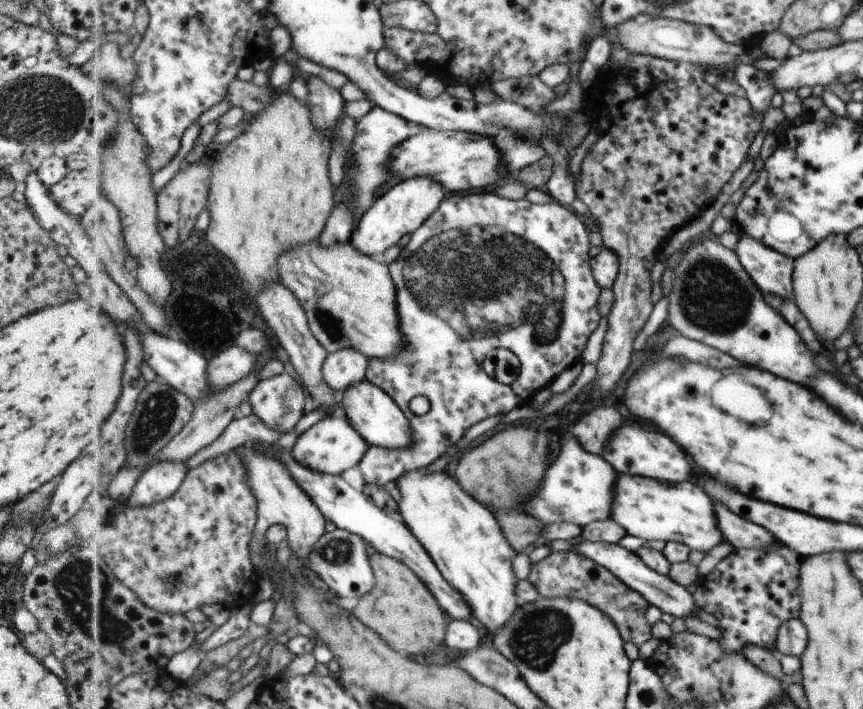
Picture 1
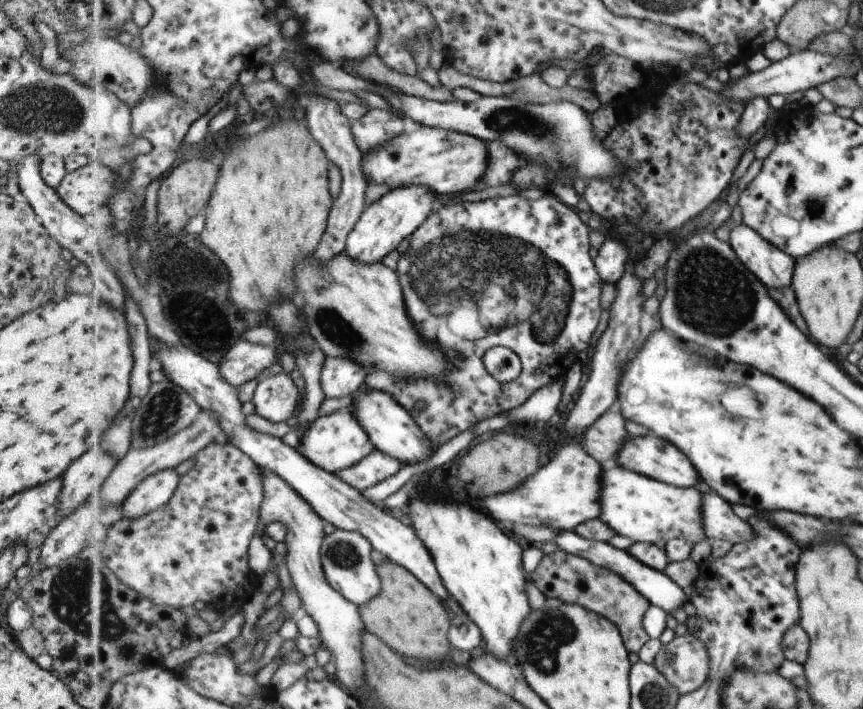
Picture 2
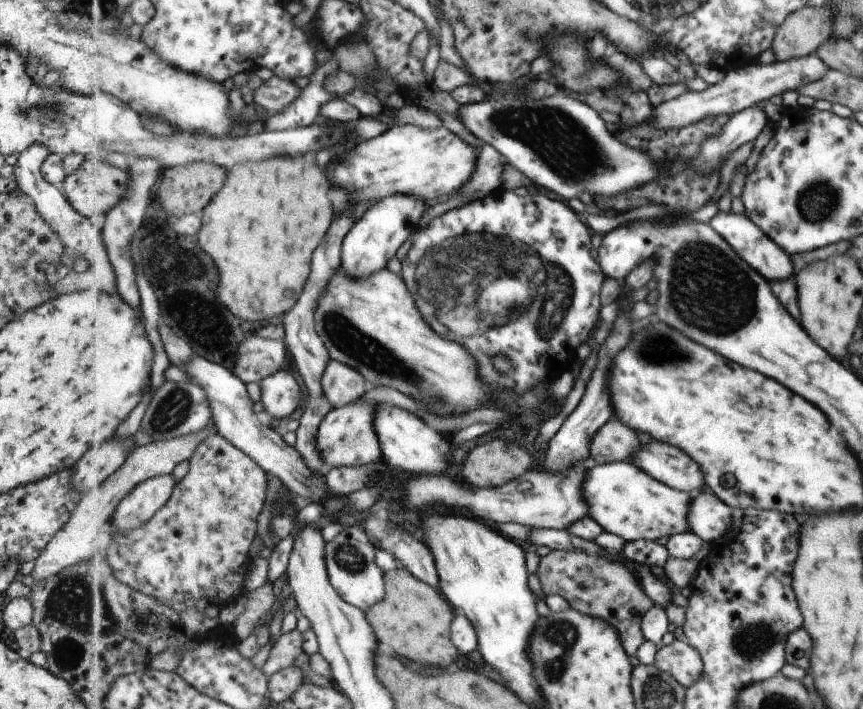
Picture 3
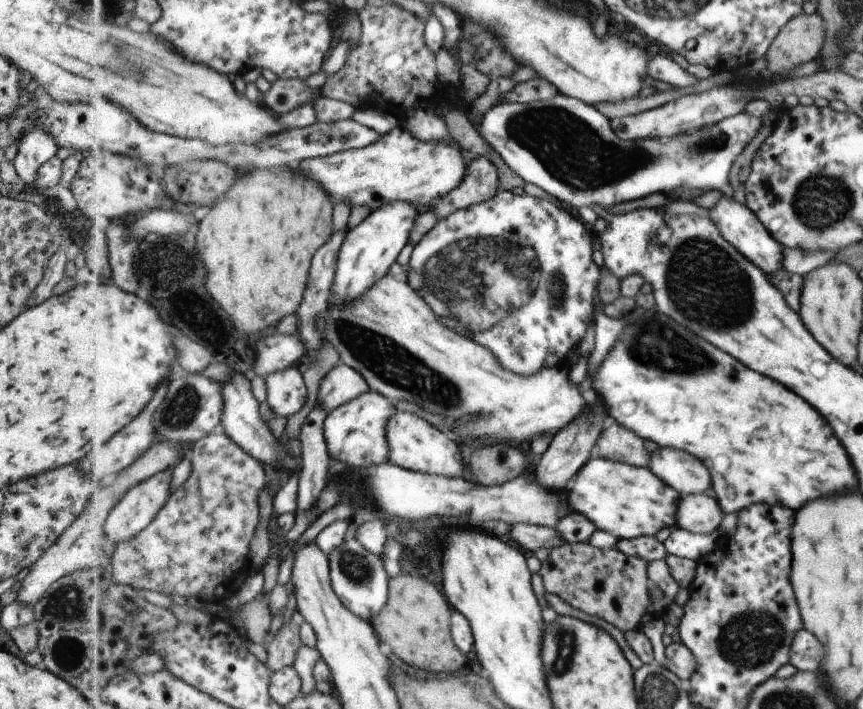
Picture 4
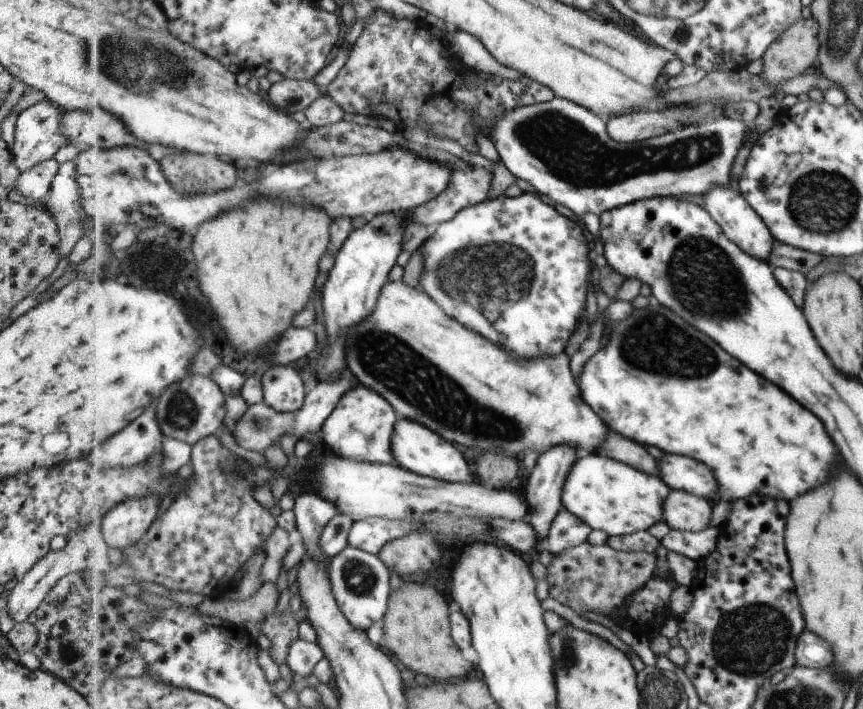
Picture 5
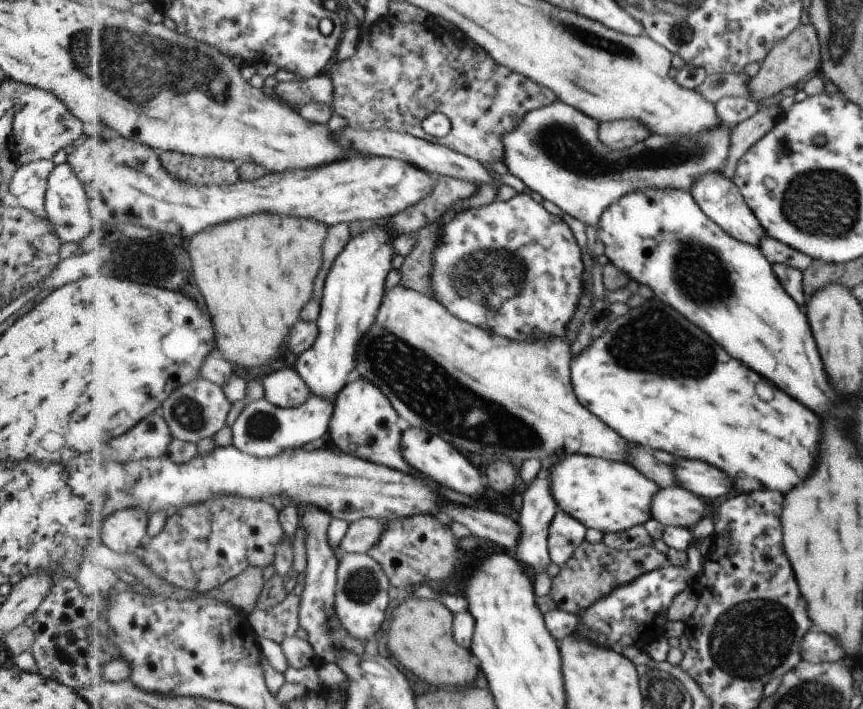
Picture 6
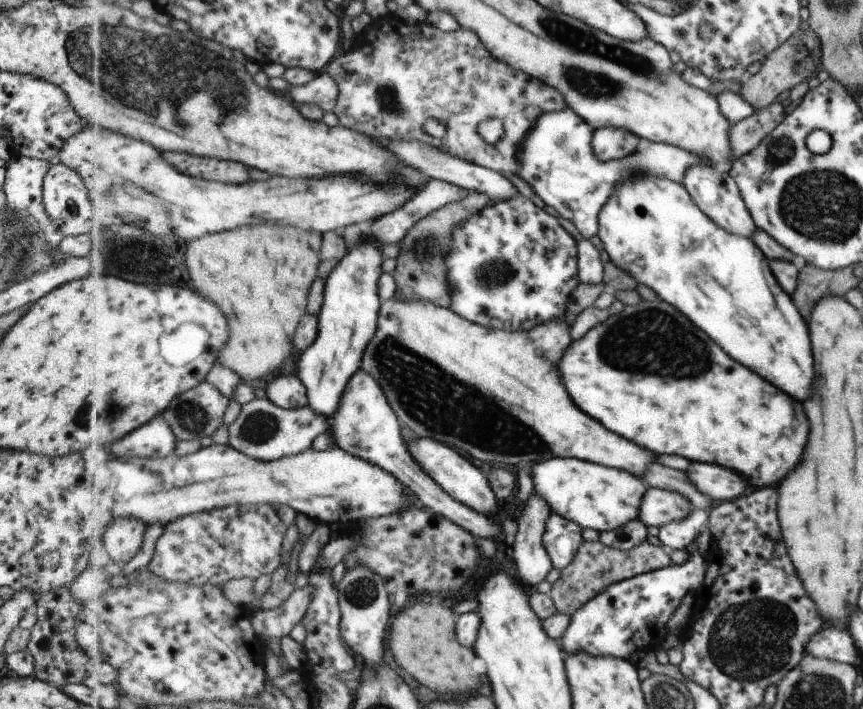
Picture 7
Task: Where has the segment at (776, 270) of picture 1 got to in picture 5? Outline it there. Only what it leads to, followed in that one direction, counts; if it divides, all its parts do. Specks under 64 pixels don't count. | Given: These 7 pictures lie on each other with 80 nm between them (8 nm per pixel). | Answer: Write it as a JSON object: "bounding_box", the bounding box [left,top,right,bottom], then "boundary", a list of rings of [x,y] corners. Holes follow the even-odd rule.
{"bounding_box":[704,187,775,264],"boundary":[[[715,187],[708,191],[704,198],[704,208],[707,209],[711,216],[722,226],[725,234],[755,258],[769,264],[769,255],[775,245],[775,240],[770,235],[766,224],[763,224],[761,217],[755,212],[755,209],[747,202],[747,199],[740,192],[735,192],[731,187]]]}

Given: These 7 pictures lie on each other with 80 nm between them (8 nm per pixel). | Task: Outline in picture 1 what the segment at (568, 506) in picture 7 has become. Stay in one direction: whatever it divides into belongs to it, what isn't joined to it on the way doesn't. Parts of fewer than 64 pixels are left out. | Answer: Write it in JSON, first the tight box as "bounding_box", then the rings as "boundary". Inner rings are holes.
{"bounding_box":[611,474,725,554],"boundary":[[[620,474],[615,492],[611,519],[624,526],[629,535],[683,543],[705,554],[725,541],[714,500],[694,480],[668,483],[641,475]]]}

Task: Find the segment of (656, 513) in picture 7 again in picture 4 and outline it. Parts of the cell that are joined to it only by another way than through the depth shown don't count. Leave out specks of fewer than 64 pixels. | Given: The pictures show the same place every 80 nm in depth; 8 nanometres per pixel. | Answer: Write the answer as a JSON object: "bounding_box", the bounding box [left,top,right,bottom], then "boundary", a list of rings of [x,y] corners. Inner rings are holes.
{"bounding_box":[677,493,726,535],"boundary":[[[704,493],[682,496],[678,510],[677,526],[702,535],[720,533],[726,514],[717,498]]]}

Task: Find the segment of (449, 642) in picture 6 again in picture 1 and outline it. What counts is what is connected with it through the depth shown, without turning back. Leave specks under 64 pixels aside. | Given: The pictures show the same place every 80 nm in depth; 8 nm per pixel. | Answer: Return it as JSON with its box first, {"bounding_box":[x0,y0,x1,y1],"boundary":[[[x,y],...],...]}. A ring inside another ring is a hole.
{"bounding_box":[353,551,450,654],"boundary":[[[376,551],[370,556],[371,564],[377,578],[377,586],[369,594],[361,597],[353,609],[355,616],[379,632],[391,648],[407,654],[423,654],[427,650],[435,650],[445,640],[450,626],[444,608],[423,584],[420,576],[403,561]],[[425,618],[425,620],[417,620]]]}

